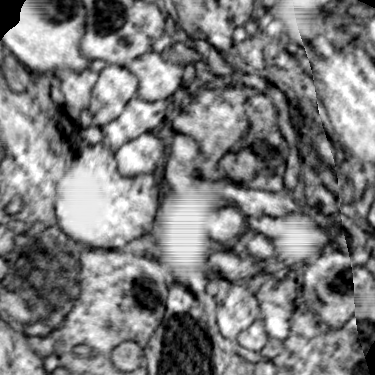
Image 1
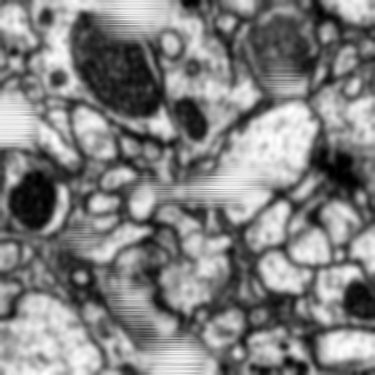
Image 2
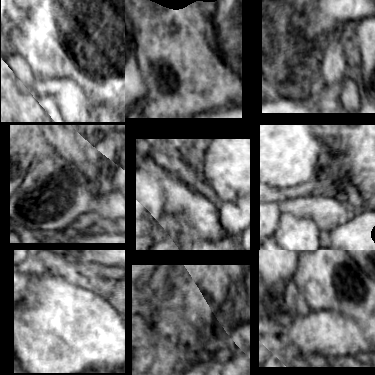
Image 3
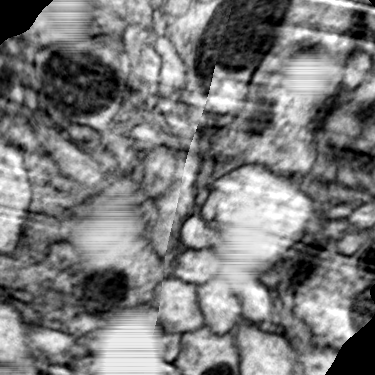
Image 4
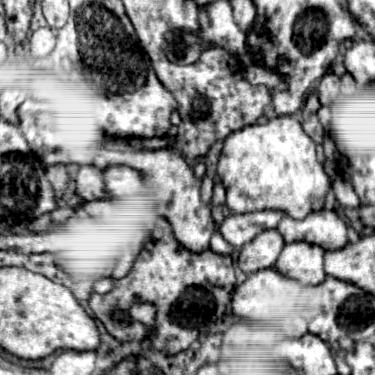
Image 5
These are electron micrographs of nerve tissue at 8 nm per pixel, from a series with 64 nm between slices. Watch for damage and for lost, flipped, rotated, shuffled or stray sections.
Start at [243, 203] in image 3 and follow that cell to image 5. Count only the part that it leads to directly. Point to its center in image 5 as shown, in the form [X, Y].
[238, 230]

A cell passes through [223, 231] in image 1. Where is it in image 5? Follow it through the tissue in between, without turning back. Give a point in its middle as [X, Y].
[125, 184]

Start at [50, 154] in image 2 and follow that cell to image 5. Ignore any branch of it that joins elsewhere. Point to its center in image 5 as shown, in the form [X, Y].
[9, 101]

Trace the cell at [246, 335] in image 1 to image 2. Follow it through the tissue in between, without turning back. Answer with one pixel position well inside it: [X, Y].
[58, 118]

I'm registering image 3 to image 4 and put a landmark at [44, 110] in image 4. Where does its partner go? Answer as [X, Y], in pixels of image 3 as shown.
[38, 229]

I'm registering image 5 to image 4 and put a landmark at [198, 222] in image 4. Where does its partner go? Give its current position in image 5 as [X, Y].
[233, 216]

